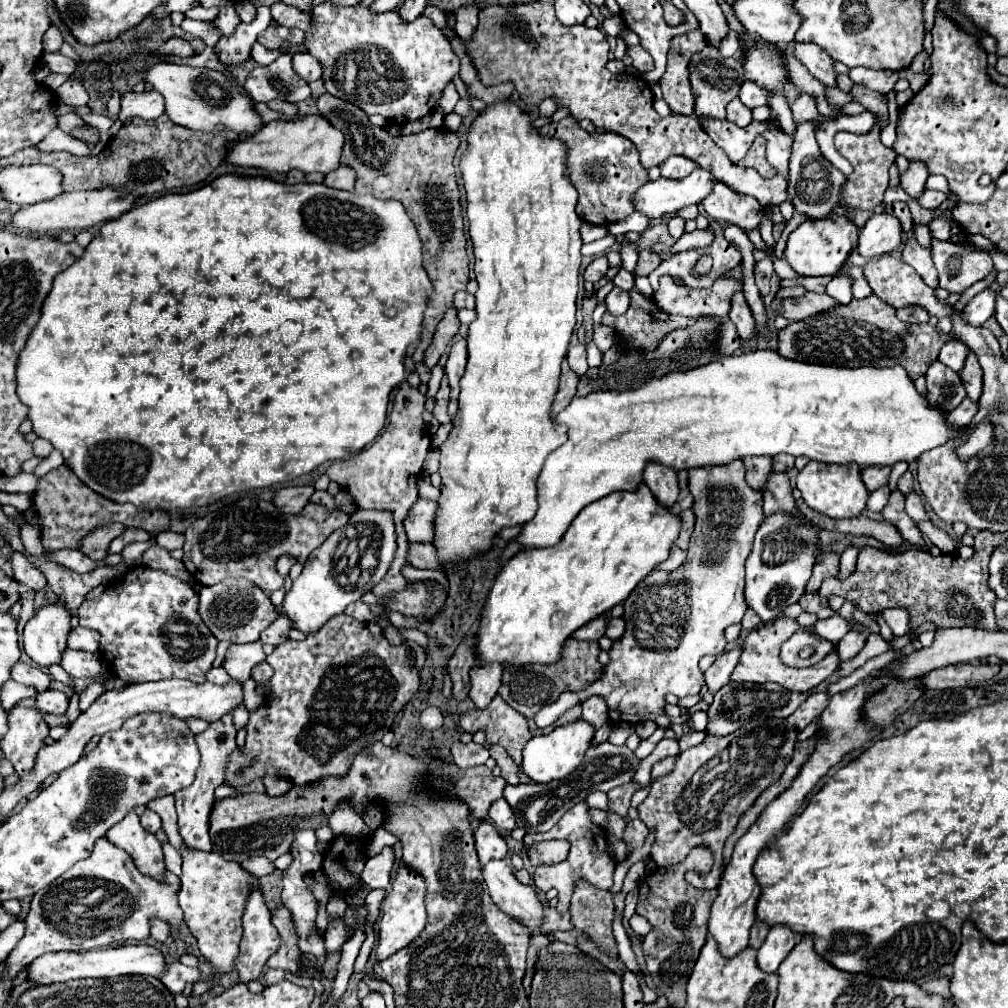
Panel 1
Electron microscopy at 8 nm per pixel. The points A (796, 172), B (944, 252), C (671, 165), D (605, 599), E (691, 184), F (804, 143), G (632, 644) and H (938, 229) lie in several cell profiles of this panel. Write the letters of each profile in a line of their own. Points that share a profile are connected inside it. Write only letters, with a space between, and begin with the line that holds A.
A F
B
C
D
E
G
H

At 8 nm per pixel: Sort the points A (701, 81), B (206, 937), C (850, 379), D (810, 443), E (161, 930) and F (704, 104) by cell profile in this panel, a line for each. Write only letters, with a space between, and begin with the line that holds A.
A F
B
C D
E

